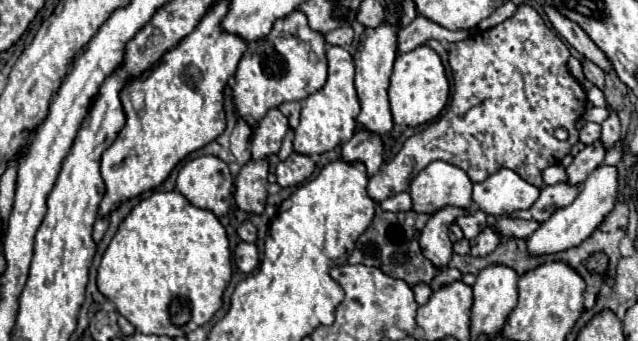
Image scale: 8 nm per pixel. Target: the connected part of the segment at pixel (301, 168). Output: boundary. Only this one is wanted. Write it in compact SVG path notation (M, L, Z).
M293 152L285 162L279 162L275 174L277 174L277 184L281 188L293 188L307 180L315 170L315 164L309 156Z

